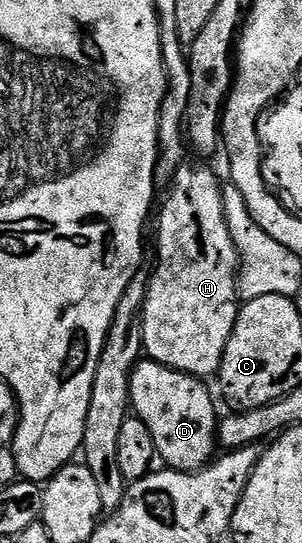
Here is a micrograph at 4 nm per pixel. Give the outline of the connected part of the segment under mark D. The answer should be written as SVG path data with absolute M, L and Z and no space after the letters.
M152 360L137 363L129 376L129 404L132 413L147 424L155 440L157 458L168 469L192 472L210 465L213 449L218 449L219 413L204 381L192 374L180 374Z

